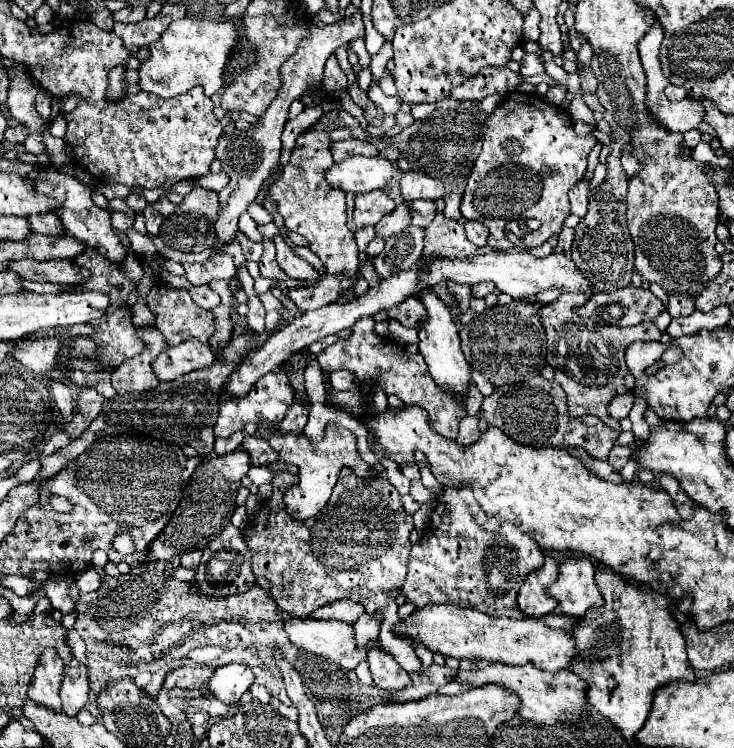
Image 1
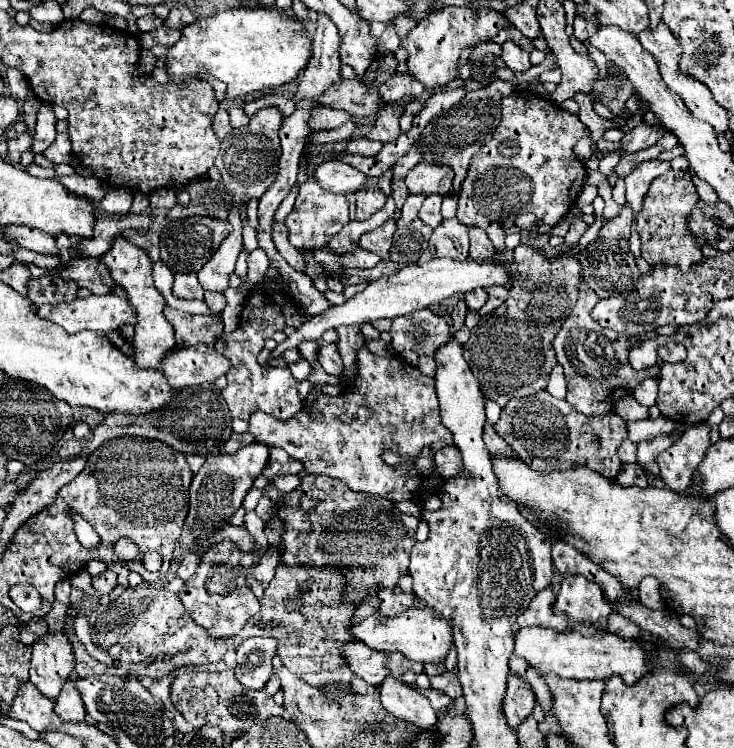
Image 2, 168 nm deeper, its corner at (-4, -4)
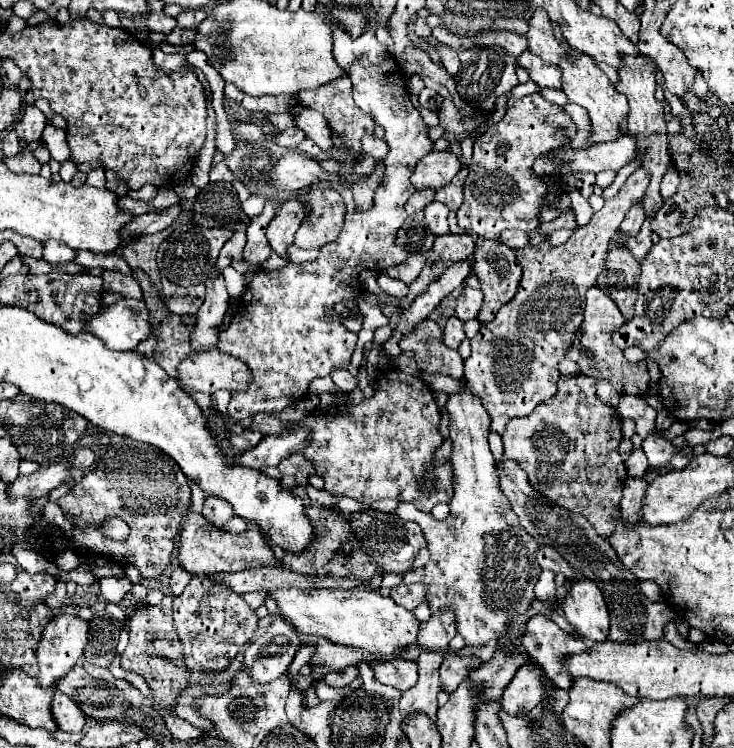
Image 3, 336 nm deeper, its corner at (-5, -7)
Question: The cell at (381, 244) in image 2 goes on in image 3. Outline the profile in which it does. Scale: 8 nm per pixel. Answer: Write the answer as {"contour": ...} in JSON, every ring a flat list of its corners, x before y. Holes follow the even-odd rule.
{"contour":[[372,27,354,41,346,33,338,33,334,37,334,57,342,69,350,69,348,77,354,85,356,105,384,129,384,141,390,147,382,159,386,171,374,193,374,205,362,213,346,213,340,237,324,245,312,263,288,263,276,271,260,269,246,285,240,305,218,343,220,353,242,359,254,375,248,391,232,393,228,415,234,421,254,417,256,413,278,413,302,399,314,377,326,377,336,367,348,367,356,335,342,323,332,321,334,305,360,297,360,271,382,273,408,257,408,251,396,245,396,233,408,217,404,205,416,191,410,183,414,165,432,151,434,141,428,137,428,125,410,103,408,87,396,71,394,57,378,43]]}

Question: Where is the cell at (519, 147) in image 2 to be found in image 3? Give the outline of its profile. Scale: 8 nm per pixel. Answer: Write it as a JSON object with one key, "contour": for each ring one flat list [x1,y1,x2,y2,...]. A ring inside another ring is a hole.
{"contour":[[540,93,526,95,522,99,508,97,504,117,488,127,488,131,476,139,470,159,470,171,464,181,464,203,458,209,458,225,484,239,498,239,504,229,534,231,538,227,540,205,556,201,560,183,548,177,536,177,532,163,542,153,564,143,564,135,558,129,576,129,570,115,556,103,546,101]]}

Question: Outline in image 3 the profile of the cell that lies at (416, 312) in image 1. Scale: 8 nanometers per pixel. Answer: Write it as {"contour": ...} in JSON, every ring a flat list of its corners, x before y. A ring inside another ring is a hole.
{"contour":[[430,319,418,323,416,329,400,341,400,347,414,355,414,361,424,373,440,373,452,379,464,377,462,357,458,351,442,345,442,329]]}

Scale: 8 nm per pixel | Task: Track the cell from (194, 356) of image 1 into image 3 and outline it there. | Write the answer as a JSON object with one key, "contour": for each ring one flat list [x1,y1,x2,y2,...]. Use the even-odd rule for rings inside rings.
{"contour":[[218,349,210,353,194,353,178,367,180,383,196,391,212,395,218,389,246,391,252,381,252,371,238,357,224,355]]}

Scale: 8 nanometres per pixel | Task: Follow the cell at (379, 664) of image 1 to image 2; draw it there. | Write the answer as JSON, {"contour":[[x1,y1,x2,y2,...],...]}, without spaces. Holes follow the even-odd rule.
{"contour":[[387,676,379,686,379,692,383,708,393,716,413,722,419,728,431,728,437,722,433,706,423,694,415,690,415,686]]}

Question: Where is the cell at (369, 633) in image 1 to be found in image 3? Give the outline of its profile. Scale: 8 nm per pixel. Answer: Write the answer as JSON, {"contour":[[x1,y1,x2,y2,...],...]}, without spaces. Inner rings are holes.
{"contour":[[400,583,398,587,392,587,392,589,382,587,380,593,392,597,398,605,402,605,402,607,406,607,410,611,416,609,422,601,426,601,426,587,422,583,412,583,412,585]]}

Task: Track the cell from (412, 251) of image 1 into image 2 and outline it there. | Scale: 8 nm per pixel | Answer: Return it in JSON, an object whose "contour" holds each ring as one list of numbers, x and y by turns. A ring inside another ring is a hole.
{"contour":[[413,220,405,228,399,228,393,234,393,246,389,250,389,260,403,266,419,262,421,252,427,248,431,236,431,228,425,226,421,220]]}

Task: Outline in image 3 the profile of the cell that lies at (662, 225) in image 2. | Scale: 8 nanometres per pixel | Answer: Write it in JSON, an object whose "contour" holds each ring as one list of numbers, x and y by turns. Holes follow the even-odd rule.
{"contour":[[668,171,662,179,662,197,672,197,676,193,678,181,680,181,680,177,674,171]]}

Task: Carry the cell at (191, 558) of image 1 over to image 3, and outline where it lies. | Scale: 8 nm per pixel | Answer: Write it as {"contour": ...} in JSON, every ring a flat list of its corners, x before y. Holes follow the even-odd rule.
{"contour":[[176,567,176,569,174,569,174,573,172,573,172,577,170,577,172,597,178,597,178,595,184,591,184,587,190,583,190,579,192,579,192,575,190,575,190,573,186,575,182,567]]}

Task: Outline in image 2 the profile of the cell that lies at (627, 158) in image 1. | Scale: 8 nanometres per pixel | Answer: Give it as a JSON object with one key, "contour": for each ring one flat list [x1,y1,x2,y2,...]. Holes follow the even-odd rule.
{"contour":[[645,160,641,162,629,176,625,176,625,186,627,186,627,202,631,204,633,212,637,212,641,208,643,196,651,184,653,178,661,176,663,172,667,172,671,168,671,162,663,162,663,160]]}

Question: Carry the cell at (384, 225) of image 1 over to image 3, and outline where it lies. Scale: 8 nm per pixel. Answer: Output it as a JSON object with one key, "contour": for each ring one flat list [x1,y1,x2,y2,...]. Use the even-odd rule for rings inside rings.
{"contour":[[422,189,422,191,416,191,408,203,406,203,406,213,412,215,416,211,422,211,430,201,434,199,434,189]]}

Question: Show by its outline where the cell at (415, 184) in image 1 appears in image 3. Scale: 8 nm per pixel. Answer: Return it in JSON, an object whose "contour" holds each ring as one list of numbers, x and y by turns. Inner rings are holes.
{"contour":[[450,149,444,151,430,151,426,157,422,157,410,177,410,181,416,185,416,189,440,189,442,185,450,183,452,177,460,171,460,161,456,155,450,153]]}

